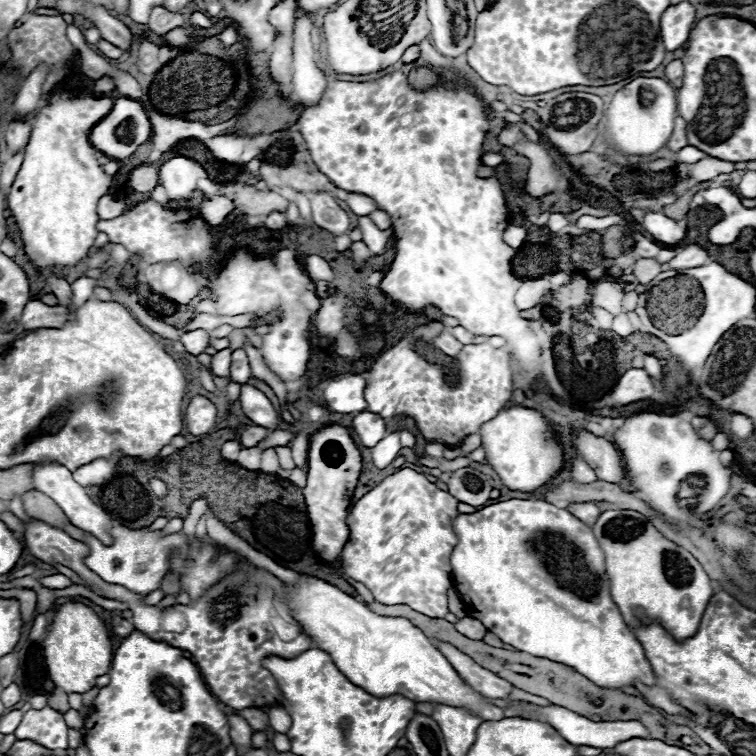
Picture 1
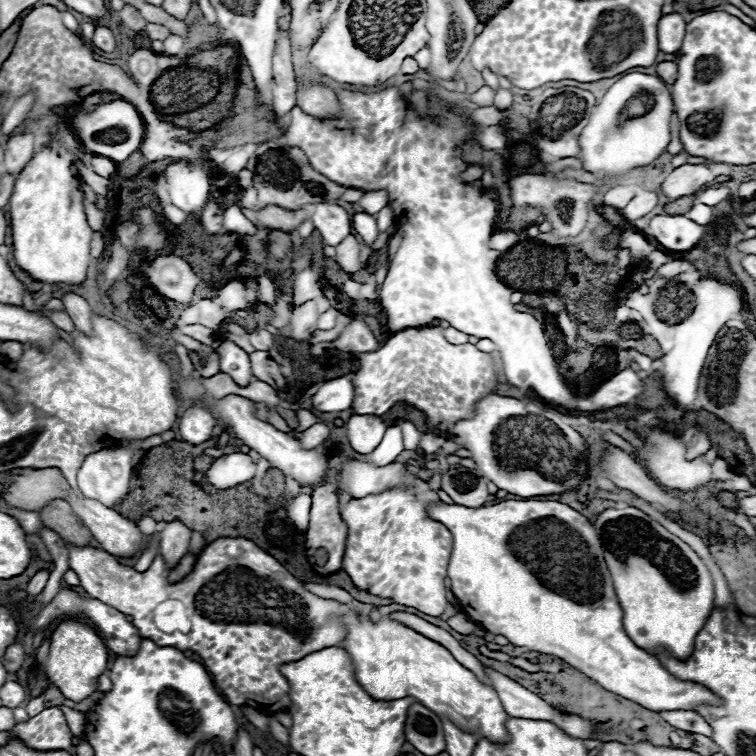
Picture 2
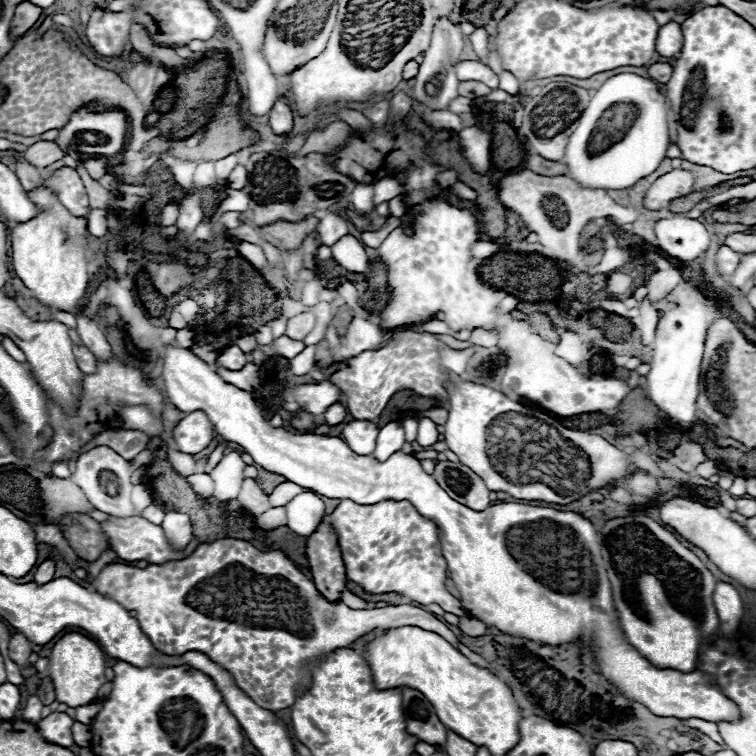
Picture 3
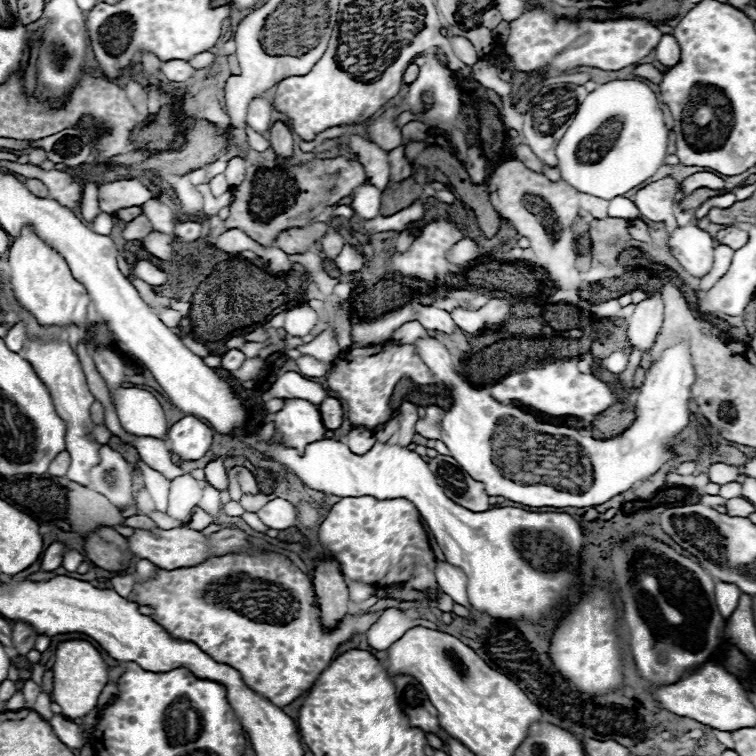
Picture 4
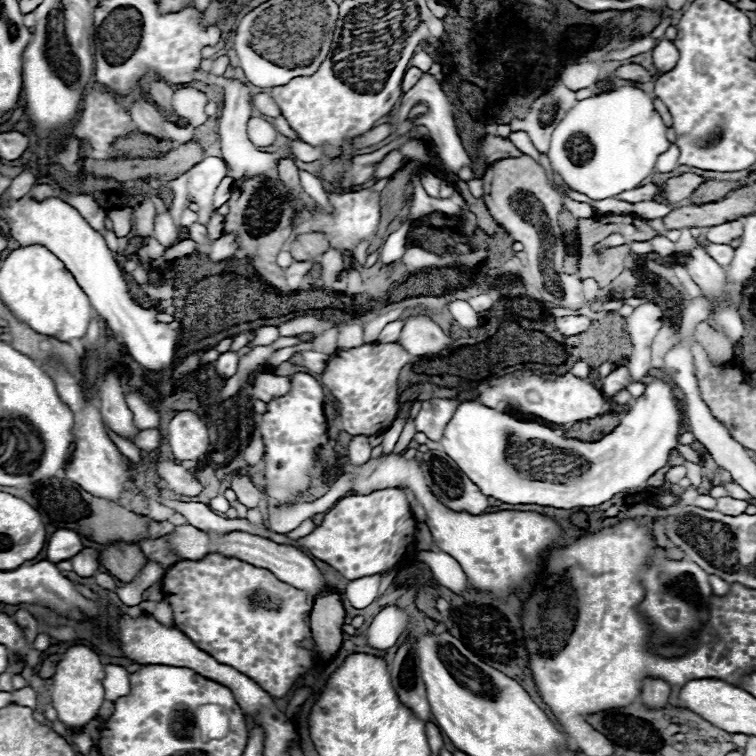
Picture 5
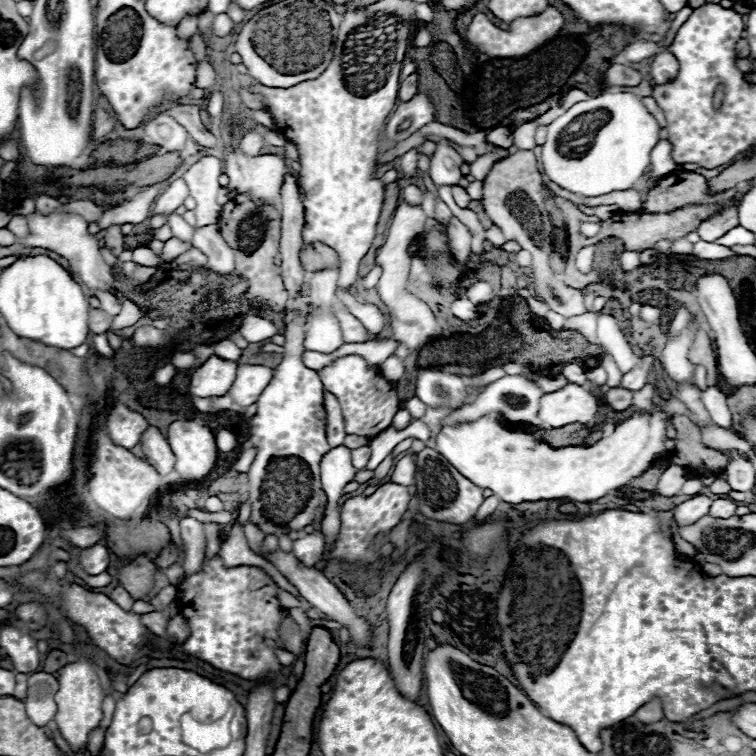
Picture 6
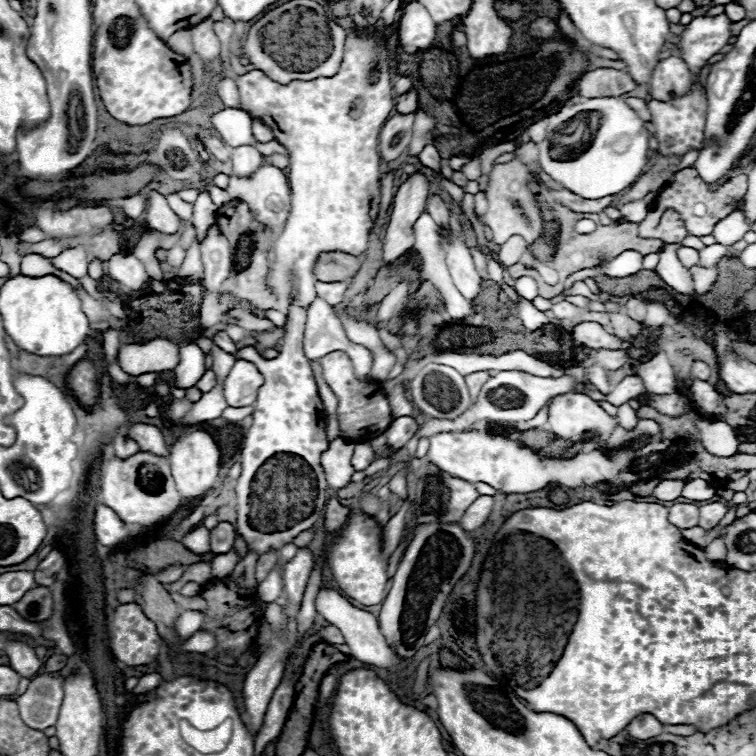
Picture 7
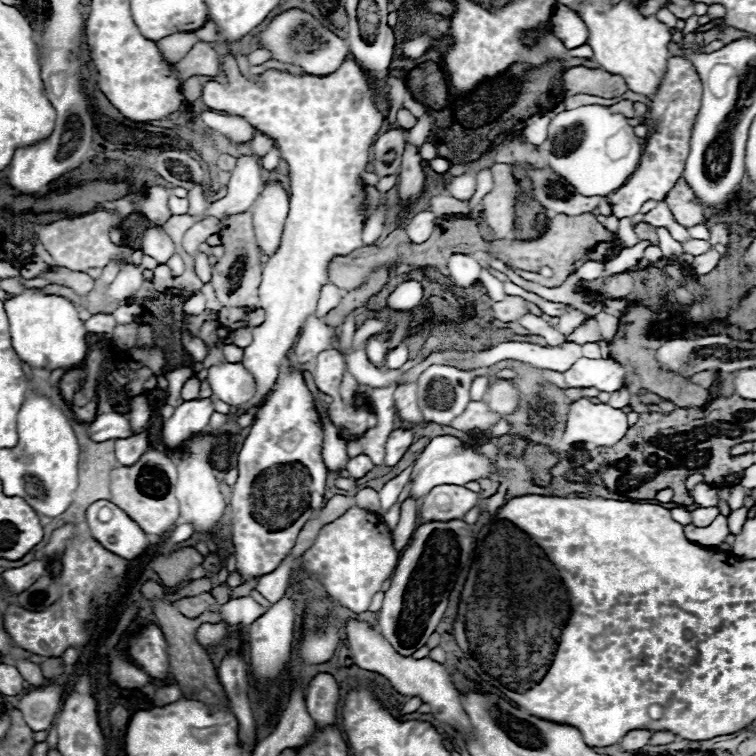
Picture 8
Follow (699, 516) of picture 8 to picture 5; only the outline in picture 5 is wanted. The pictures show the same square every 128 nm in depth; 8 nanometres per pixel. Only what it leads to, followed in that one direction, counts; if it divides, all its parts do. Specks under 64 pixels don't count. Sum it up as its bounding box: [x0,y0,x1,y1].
[716,498,748,516]

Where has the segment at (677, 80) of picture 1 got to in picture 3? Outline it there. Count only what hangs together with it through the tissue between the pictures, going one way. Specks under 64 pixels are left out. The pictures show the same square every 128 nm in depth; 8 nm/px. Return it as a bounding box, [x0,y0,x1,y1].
[648,62,672,84]

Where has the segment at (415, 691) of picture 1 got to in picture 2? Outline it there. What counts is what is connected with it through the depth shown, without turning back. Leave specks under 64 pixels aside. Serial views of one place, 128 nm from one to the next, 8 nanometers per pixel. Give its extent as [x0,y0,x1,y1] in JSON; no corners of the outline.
[342,614,510,744]

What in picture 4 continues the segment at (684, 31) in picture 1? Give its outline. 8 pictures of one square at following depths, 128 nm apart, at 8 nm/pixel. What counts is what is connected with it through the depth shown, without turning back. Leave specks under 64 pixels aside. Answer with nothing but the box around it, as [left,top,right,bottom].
[656,34,680,68]

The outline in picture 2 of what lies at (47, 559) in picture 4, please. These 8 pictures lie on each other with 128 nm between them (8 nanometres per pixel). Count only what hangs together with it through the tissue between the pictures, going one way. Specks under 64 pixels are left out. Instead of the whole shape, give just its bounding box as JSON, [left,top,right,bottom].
[26,570,50,598]

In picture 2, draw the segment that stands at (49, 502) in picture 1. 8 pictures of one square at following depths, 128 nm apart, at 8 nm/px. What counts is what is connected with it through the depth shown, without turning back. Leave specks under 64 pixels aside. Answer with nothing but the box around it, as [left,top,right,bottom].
[42,500,92,546]

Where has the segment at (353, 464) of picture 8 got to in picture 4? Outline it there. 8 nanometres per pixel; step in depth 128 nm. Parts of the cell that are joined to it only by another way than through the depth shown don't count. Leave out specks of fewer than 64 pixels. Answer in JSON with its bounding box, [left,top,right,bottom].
[348,428,376,456]

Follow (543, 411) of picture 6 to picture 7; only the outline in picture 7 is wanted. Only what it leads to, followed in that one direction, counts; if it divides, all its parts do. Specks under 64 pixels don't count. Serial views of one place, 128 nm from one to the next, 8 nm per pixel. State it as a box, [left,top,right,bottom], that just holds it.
[548,392,618,440]

